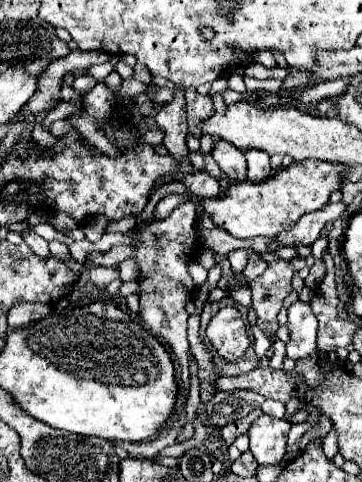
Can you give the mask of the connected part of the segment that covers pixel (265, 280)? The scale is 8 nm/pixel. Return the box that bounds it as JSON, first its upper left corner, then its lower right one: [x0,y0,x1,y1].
[249,259,293,321]

